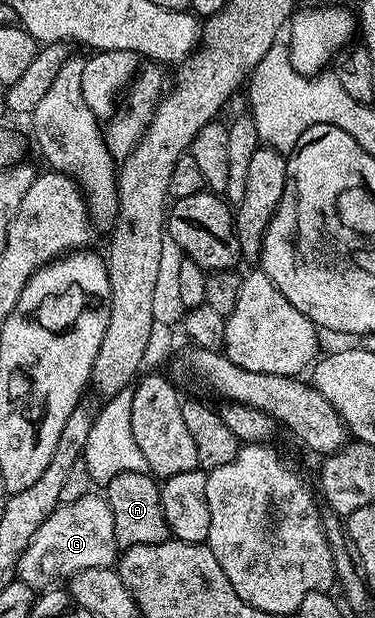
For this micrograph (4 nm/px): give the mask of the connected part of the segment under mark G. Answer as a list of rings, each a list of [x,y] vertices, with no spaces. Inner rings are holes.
[[[92,492],[88,496],[80,496],[80,500],[62,502],[44,524],[36,530],[36,536],[28,544],[18,561],[17,577],[21,581],[33,583],[34,574],[39,574],[42,578],[63,578],[69,580],[83,570],[92,568],[113,567],[119,557],[120,547],[114,535],[114,525],[112,524],[112,508],[106,503],[105,497],[101,493]]]

